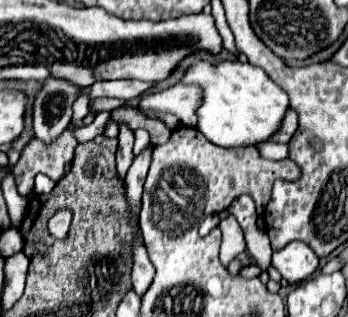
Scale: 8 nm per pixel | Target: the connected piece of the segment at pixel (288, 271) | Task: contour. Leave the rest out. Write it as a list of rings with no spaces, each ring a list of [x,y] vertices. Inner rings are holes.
[[[302,241],[288,243],[282,251],[272,255],[272,265],[288,283],[300,283],[318,269],[318,257]]]

